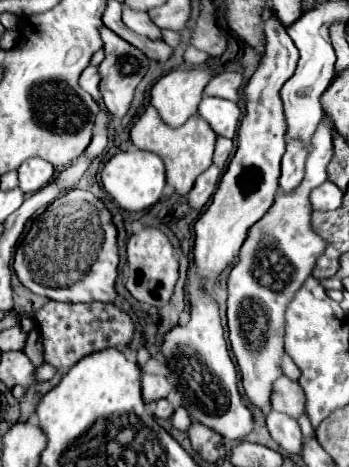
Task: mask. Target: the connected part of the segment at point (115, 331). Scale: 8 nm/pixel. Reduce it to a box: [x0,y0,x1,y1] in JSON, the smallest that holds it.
[34,300,134,374]

